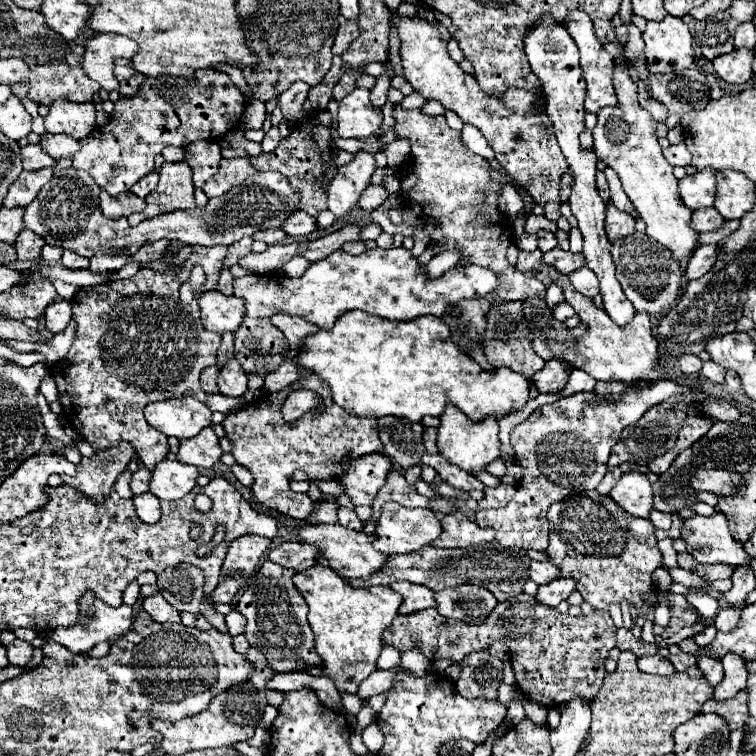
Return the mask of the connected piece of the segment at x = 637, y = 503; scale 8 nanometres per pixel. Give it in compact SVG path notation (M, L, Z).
M626 472L608 494L624 512L648 518L652 510L652 486L642 472Z

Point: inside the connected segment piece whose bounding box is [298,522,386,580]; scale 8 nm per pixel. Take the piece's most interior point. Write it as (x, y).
(350, 552)

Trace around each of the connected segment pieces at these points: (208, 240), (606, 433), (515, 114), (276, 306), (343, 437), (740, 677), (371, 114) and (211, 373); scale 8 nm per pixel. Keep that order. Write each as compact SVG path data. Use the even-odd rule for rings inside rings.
M76 168L56 170L52 180L40 190L40 196L28 204L24 222L32 228L46 244L54 244L72 250L84 258L92 258L96 252L128 252L136 254L138 248L152 240L178 240L180 244L200 244L200 246L230 246L242 236L252 236L258 230L280 228L282 222L298 210L298 194L288 184L288 178L280 172L258 172L250 176L246 184L230 188L224 196L210 198L204 208L178 210L170 214L160 214L144 220L142 224L130 226L126 218L110 220L102 214L98 206L100 186L88 172L78 172Z
M660 380L644 388L632 388L624 392L622 398L614 404L590 404L594 394L580 392L554 404L540 406L528 416L528 420L510 432L514 458L522 466L522 480L516 486L514 498L502 508L476 512L476 524L480 528L492 528L496 532L496 540L502 546L544 552L548 548L550 534L546 520L550 504L582 490L596 490L608 470L606 462L616 440L620 438L620 432L628 424L636 424L652 406L662 404L670 396L686 394L692 390L698 402L708 398L708 392L698 386L682 386L674 380Z
M392 16L402 40L400 56L404 66L404 78L420 92L426 100L438 100L446 110L460 116L464 124L476 126L496 152L500 166L514 176L530 192L536 204L544 208L544 216L552 222L560 218L560 178L568 172L568 164L554 136L552 122L546 112L538 110L536 104L542 98L538 90L508 88L504 96L492 98L476 84L472 74L466 74L446 50L446 42L436 26L424 18L402 18Z
M374 248L358 256L336 250L332 256L312 264L300 278L288 278L282 274L242 276L234 280L234 294L244 300L246 314L250 318L270 318L272 314L284 312L302 316L318 328L330 330L338 316L354 308L398 322L414 320L424 314L444 316L448 304L454 304L462 298L480 298L492 292L496 284L498 276L482 266L458 266L448 270L438 280L428 280L426 270L418 268L418 260L410 256L410 250Z
M312 372L300 374L296 382L282 388L276 394L262 394L250 404L244 404L240 412L232 412L222 422L226 438L232 442L232 456L236 458L236 464L244 466L254 476L252 492L258 498L258 502L270 510L282 512L296 520L306 520L310 512L314 510L314 504L308 494L296 494L288 488L288 478L294 470L304 470L310 476L310 482L322 478L322 480L334 480L334 474L340 472L342 460L352 460L364 454L380 452L382 442L378 438L378 420L376 418L360 418L348 414L344 408L338 408L338 404L332 402L330 388L320 376L314 376ZM298 388L314 390L326 406L324 414L306 414L298 422L284 422L280 408L284 398Z
M728 654L724 656L722 660L724 664L724 680L714 688L714 698L716 700L730 700L734 698L740 690L746 688L746 678L748 678L748 672L746 672L746 664L740 656L734 656L734 654Z
M356 88L352 94L338 100L338 136L340 138L366 138L382 124L382 114L370 104L370 92Z
M208 366L208 368L202 372L202 376L200 376L202 390L208 392L208 394L216 394L216 392L218 392L216 378L218 378L218 366Z

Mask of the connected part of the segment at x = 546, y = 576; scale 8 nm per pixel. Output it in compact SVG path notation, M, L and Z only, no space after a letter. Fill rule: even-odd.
M530 562L530 578L536 582L536 584L546 584L550 582L550 578L554 578L554 564L548 564L548 562Z

